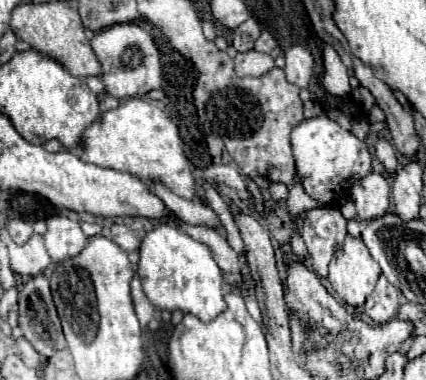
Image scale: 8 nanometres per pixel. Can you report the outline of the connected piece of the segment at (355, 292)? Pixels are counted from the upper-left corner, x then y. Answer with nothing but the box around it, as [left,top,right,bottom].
[329,235,381,307]

